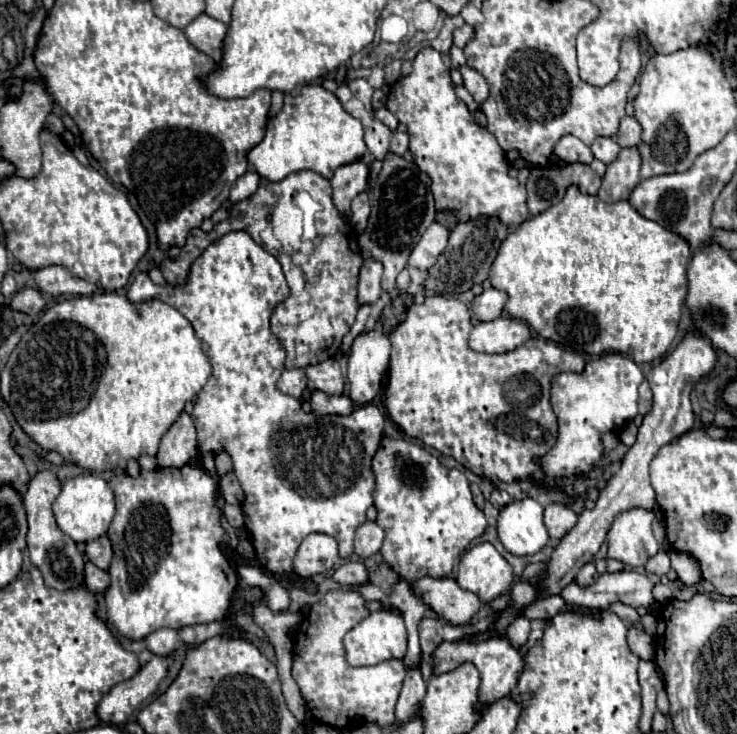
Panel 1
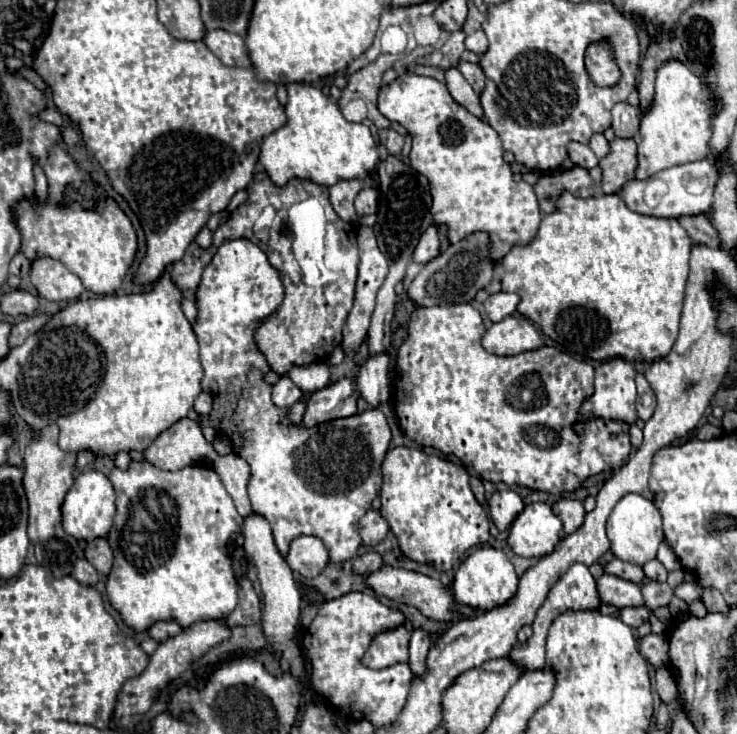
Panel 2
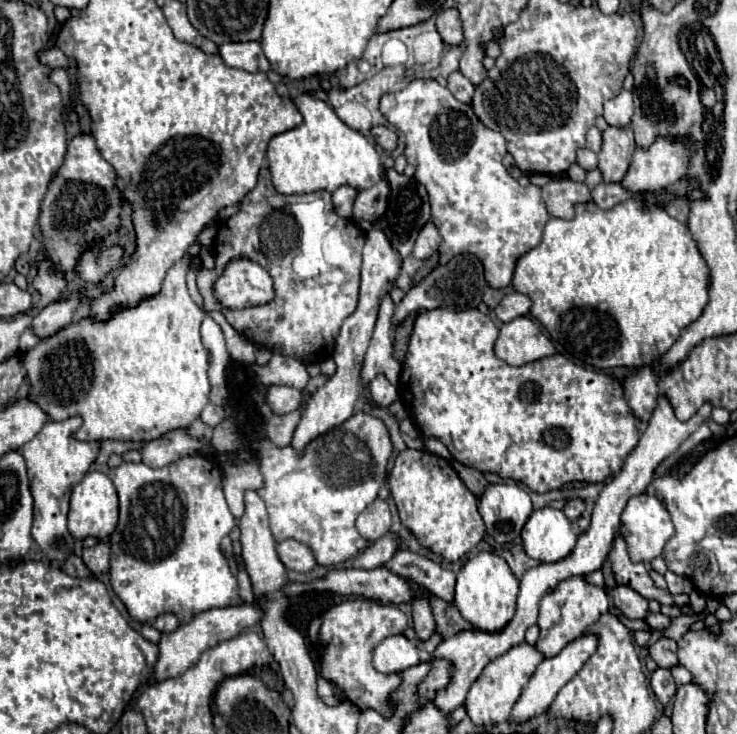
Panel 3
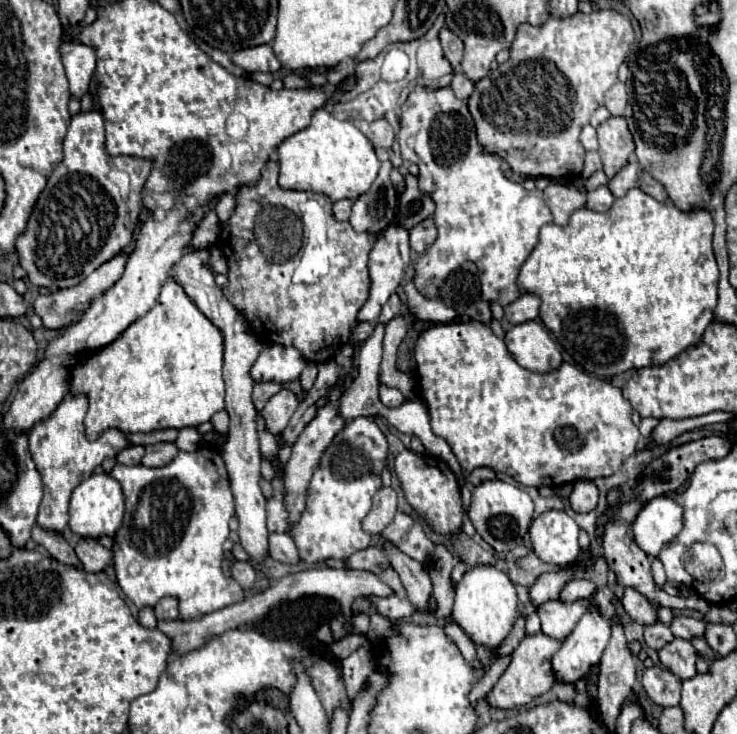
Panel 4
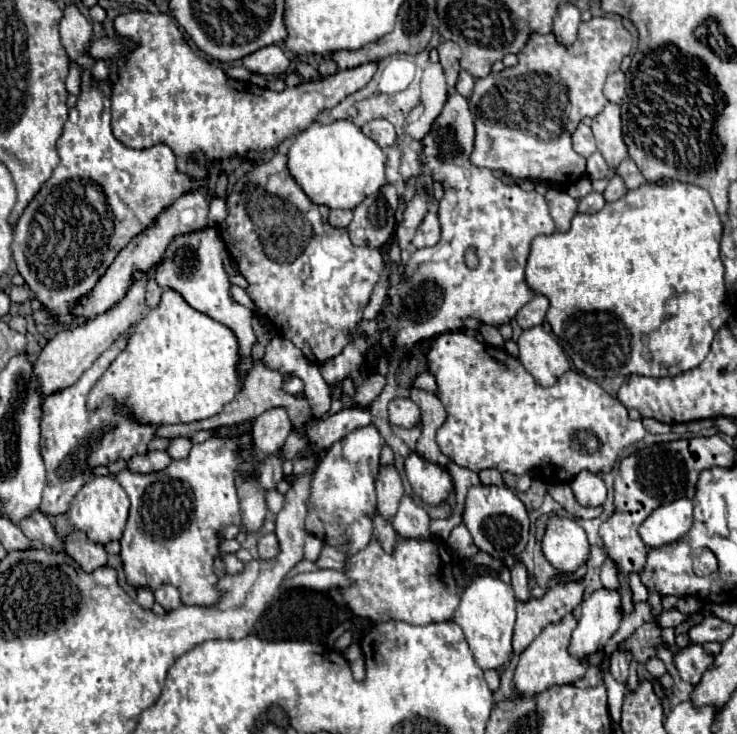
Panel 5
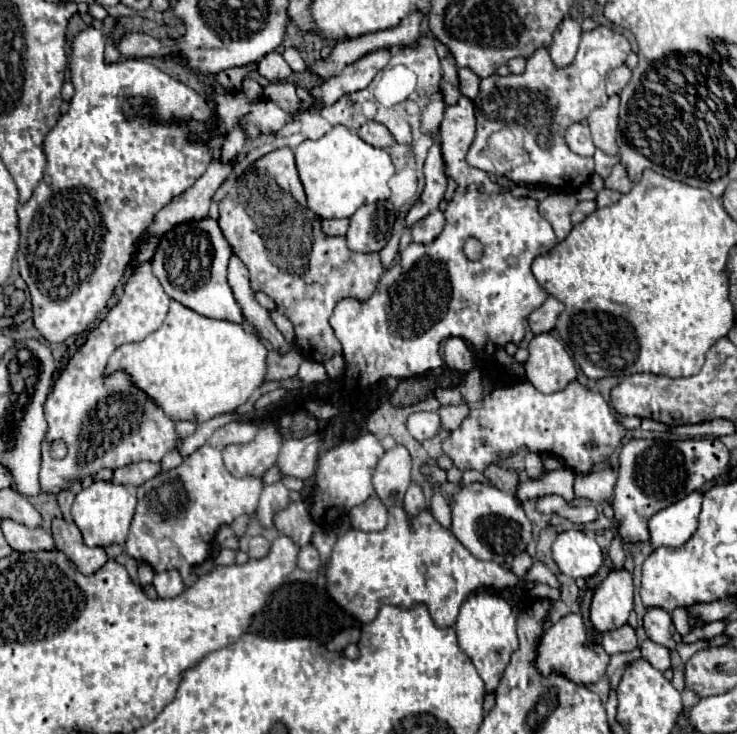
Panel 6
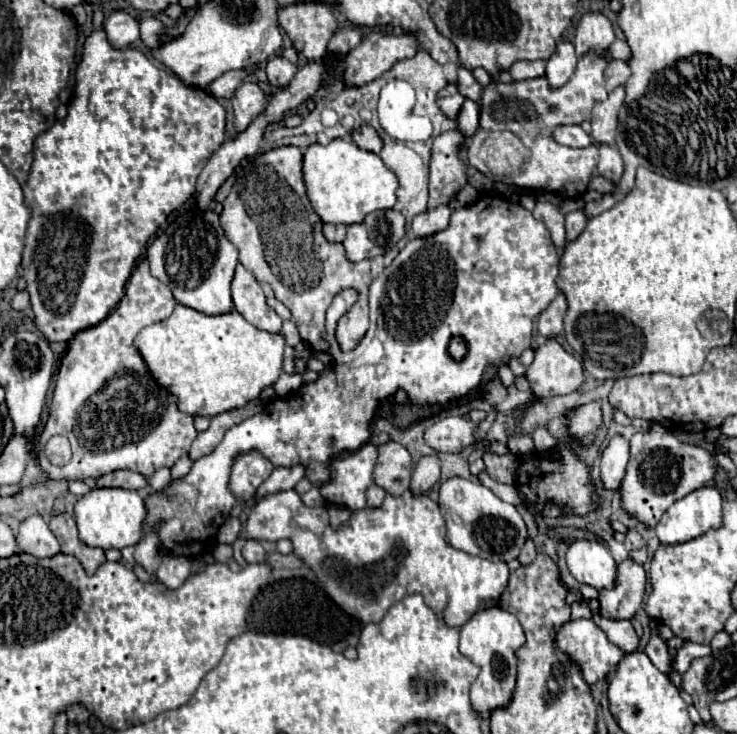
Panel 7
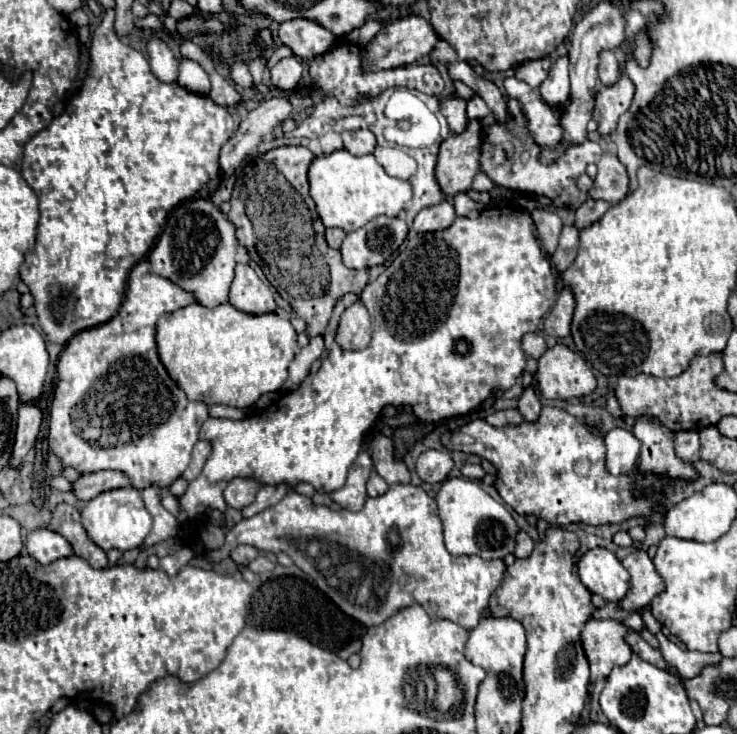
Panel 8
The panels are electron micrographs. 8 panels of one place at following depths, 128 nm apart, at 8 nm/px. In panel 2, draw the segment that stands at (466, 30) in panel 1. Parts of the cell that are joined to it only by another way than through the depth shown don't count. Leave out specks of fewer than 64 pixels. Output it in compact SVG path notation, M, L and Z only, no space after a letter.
M476 30L470 36L466 36L466 48L472 50L472 52L476 52L476 54L484 54L488 50L486 34L482 30Z

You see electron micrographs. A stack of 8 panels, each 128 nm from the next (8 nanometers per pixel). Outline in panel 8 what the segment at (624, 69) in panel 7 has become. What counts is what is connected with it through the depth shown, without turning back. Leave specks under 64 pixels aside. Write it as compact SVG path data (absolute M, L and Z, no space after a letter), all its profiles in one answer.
M604 50L600 52L600 68L598 68L598 76L602 86L610 86L618 80L620 76L620 68L618 68L618 56L612 50Z

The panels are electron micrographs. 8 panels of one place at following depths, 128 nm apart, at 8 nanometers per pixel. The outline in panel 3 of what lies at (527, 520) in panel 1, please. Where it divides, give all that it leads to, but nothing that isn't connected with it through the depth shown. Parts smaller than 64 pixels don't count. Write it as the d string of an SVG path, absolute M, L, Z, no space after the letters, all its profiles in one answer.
M534 510L522 530L522 544L530 558L540 562L558 562L570 556L578 534L562 510Z

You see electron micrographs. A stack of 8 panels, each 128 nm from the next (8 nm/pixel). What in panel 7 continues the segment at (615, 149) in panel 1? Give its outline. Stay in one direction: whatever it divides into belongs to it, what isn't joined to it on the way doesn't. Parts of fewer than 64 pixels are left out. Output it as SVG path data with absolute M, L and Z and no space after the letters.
M560 126L560 128L554 128L552 136L562 146L584 148L584 146L590 146L592 144L590 136L580 126Z

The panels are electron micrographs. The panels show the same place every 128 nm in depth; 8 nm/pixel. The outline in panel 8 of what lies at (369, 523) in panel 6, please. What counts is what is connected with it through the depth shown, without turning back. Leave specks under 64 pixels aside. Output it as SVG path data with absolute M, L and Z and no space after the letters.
M372 470L370 480L368 480L368 496L380 496L380 494L384 494L386 490L388 490L386 480L384 480L376 470Z

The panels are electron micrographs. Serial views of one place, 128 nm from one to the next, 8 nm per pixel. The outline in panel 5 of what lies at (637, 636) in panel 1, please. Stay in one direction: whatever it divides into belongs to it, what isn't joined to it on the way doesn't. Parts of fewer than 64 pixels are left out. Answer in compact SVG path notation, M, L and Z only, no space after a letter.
M694 644L690 648L678 650L674 654L674 662L682 680L696 686L700 682L700 676L704 676L704 672L712 666L714 654L706 652L700 644Z

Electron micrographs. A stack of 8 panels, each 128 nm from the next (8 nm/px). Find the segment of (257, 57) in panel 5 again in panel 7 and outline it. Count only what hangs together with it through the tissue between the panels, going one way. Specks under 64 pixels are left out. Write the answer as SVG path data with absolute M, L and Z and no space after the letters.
M274 56L272 60L268 60L268 66L266 66L266 74L268 74L270 84L278 86L278 88L288 86L290 80L294 78L296 70L298 70L296 64L286 60L284 56Z

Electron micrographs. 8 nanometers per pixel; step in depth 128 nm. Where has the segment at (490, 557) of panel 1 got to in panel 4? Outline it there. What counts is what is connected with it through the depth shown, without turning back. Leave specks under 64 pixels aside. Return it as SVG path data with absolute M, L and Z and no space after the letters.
M476 566L474 570L466 572L464 578L456 584L452 620L470 636L472 642L494 650L506 640L512 624L520 616L516 604L516 590L508 574L500 572L494 566Z

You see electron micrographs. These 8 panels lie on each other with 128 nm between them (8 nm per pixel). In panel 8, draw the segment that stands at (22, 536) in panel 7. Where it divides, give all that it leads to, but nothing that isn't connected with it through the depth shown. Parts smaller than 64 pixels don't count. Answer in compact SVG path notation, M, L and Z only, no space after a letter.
M38 528L30 532L26 540L26 550L40 564L52 564L58 558L72 556L72 546L68 544L68 540L48 528Z

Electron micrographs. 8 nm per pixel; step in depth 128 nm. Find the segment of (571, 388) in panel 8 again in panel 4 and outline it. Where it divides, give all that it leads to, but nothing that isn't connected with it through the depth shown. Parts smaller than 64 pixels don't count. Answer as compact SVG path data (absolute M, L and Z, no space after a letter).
M539 320L514 326L504 342L514 360L530 372L554 372L562 364L558 343Z

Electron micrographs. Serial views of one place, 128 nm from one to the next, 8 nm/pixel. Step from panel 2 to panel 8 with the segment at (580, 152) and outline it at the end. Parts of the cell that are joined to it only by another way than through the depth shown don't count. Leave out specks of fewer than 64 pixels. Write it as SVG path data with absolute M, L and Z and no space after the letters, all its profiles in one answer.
M602 154L594 186L588 192L592 198L618 204L628 196L628 174L624 164L614 154Z

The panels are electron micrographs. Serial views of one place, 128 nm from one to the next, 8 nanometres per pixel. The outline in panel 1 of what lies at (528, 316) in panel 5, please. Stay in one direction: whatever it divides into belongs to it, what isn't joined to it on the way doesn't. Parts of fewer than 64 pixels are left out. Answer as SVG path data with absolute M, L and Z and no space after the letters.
M488 288L480 296L474 298L472 308L482 322L490 322L490 320L496 320L502 316L506 300L508 300L506 292L500 292L496 288Z

